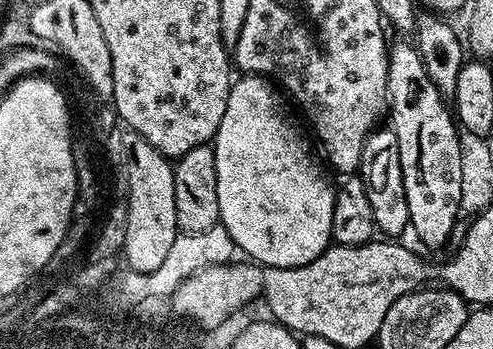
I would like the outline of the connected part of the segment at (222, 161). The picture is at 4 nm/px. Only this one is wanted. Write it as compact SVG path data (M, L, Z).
M261 75L239 78L231 84L225 117L213 140L219 223L248 260L264 267L312 263L332 242L336 188L323 176L294 121L283 112L272 84Z

